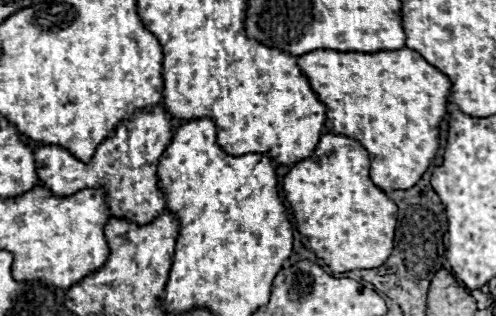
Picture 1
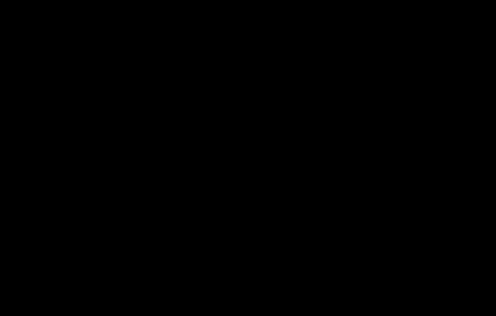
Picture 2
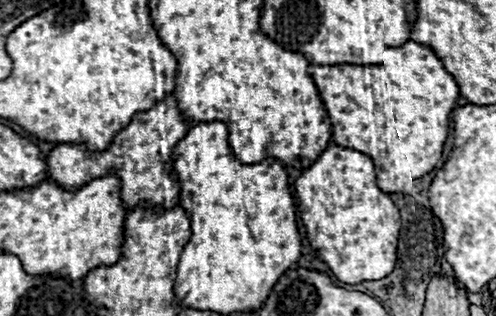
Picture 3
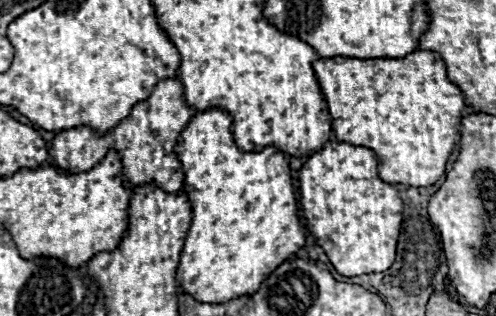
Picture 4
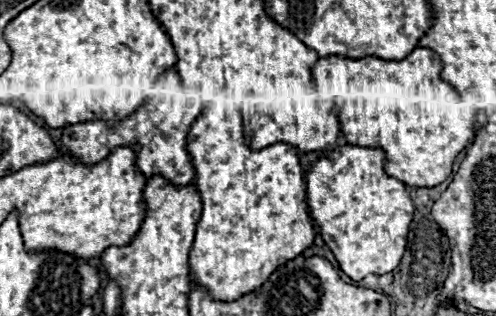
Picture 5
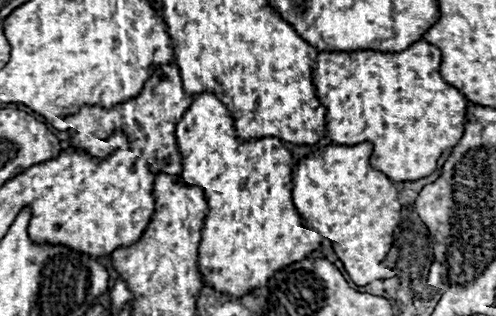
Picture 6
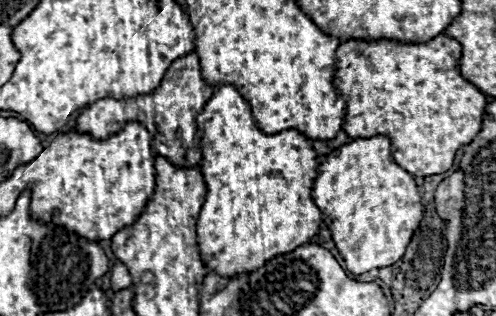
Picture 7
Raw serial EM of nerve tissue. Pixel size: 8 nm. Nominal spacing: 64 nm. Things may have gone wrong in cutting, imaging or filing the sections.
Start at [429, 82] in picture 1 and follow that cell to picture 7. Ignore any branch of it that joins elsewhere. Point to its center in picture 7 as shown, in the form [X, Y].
[414, 92]

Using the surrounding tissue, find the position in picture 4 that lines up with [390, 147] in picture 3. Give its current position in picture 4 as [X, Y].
[388, 139]

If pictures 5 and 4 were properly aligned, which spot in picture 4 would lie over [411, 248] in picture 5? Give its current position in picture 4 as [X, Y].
[405, 248]

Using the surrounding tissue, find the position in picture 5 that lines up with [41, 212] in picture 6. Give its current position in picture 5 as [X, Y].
[37, 208]

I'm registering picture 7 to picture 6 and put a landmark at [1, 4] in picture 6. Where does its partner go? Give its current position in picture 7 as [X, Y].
[5, 16]

